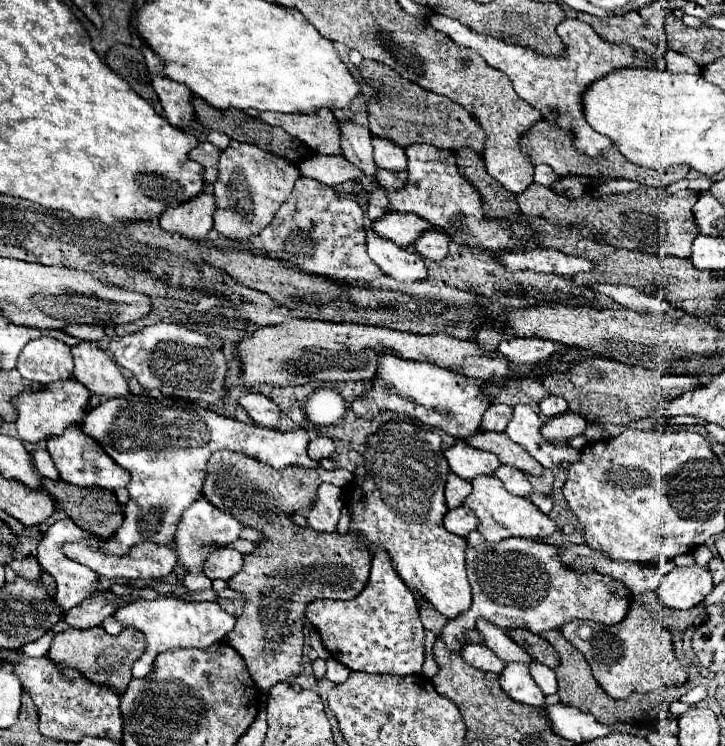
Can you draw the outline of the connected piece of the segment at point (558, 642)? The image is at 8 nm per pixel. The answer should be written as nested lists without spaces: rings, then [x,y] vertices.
[[[545,631],[545,633],[541,633],[541,637],[547,639],[561,657],[561,665],[555,669],[557,683],[559,683],[557,693],[561,697],[561,703],[575,705],[577,709],[591,713],[599,723],[611,725],[611,723],[619,723],[619,721],[637,721],[637,725],[655,727],[659,717],[665,711],[669,711],[669,703],[677,701],[681,695],[685,695],[685,691],[677,691],[677,687],[671,687],[671,689],[657,689],[657,691],[649,691],[649,693],[631,693],[627,699],[619,699],[619,701],[611,699],[611,697],[607,697],[607,693],[603,693],[603,689],[599,689],[585,657],[571,643],[567,643],[567,639],[561,635],[561,631]]]

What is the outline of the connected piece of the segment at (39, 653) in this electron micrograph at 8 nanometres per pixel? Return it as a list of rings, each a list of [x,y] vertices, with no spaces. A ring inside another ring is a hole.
[[[47,633],[47,637],[39,637],[37,641],[31,641],[23,647],[19,647],[17,651],[21,653],[21,657],[45,657],[47,649],[51,645],[51,639],[53,639],[53,633]]]

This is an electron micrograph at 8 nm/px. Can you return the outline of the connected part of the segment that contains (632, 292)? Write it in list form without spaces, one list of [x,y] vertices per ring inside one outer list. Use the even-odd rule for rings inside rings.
[[[597,283],[591,287],[595,293],[603,293],[607,297],[611,297],[613,301],[617,301],[621,307],[627,307],[631,311],[645,311],[645,313],[671,313],[671,305],[663,299],[657,297],[649,297],[645,293],[641,293],[635,287],[627,287],[627,285],[607,285],[607,283]]]

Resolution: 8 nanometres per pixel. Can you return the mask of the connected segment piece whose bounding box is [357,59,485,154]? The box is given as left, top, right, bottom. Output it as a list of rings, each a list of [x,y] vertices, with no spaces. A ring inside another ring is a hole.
[[[363,59],[357,65],[361,77],[375,89],[375,97],[371,97],[365,105],[367,117],[369,117],[369,129],[377,137],[389,137],[399,147],[409,147],[413,143],[427,143],[437,149],[457,151],[461,147],[469,147],[473,151],[482,154],[485,145],[485,134],[481,126],[471,119],[469,113],[459,107],[457,103],[451,103],[447,97],[435,95],[427,89],[421,89],[419,85],[399,77],[391,67]],[[375,117],[375,119],[373,119]],[[389,129],[401,129],[401,131],[389,131]]]

